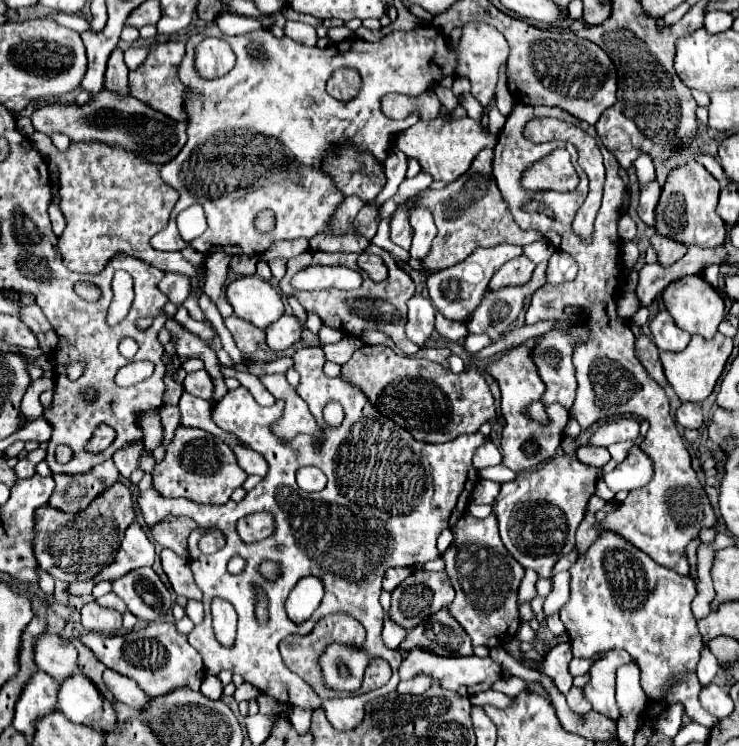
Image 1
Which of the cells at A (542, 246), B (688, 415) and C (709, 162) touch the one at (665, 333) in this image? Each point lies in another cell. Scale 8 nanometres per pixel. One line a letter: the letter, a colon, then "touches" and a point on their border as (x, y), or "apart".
A: apart
B: apart
C: apart

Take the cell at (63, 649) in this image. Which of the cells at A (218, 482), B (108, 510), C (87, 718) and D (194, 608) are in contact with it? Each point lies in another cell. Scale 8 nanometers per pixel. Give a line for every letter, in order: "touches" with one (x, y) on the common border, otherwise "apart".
A: apart
B: apart
C: touches (69, 677)
D: apart

